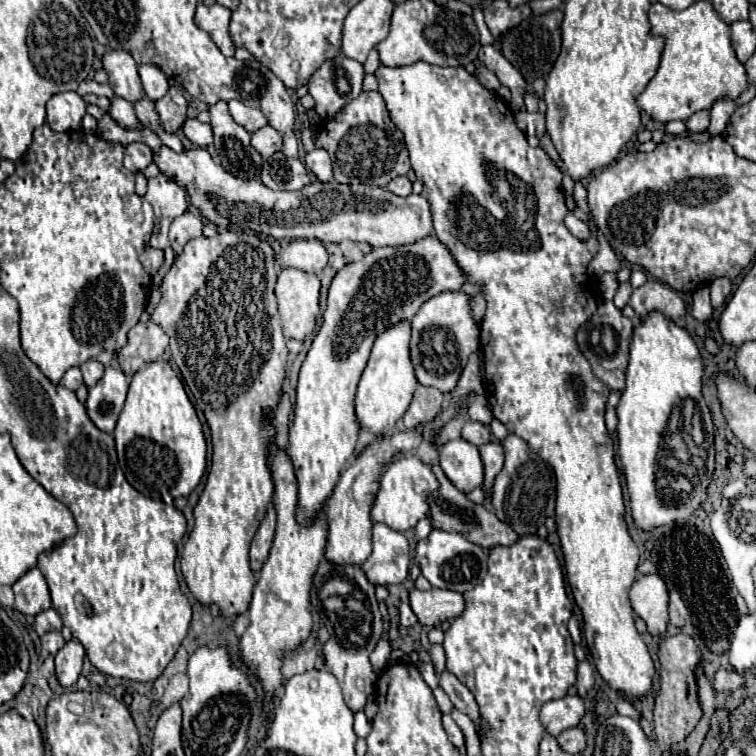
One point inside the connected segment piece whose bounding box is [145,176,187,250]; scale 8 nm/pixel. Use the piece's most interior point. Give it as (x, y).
(168, 200)

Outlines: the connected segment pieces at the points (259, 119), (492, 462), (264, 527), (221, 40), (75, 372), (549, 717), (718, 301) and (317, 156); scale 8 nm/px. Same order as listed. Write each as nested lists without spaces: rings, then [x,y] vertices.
[[[231,100],[229,102],[229,112],[231,112],[233,120],[237,124],[241,124],[247,132],[257,132],[259,128],[267,126],[267,118],[263,116],[263,112],[259,112],[259,108],[245,106],[239,100]]]
[[[489,442],[489,444],[483,444],[479,448],[481,452],[481,460],[483,460],[483,466],[485,466],[485,482],[483,482],[483,490],[485,490],[485,502],[491,500],[491,484],[495,480],[495,476],[501,472],[503,468],[503,448],[499,442]]]
[[[273,504],[267,508],[267,514],[251,542],[251,570],[255,574],[261,572],[267,556],[269,556],[269,548],[273,544],[273,538],[275,538],[275,508]]]
[[[199,4],[197,6],[195,24],[211,36],[211,40],[217,44],[217,48],[225,56],[235,54],[235,44],[229,34],[229,22],[231,22],[231,10],[227,10],[225,6],[219,6],[219,4],[213,4],[213,6]]]
[[[75,366],[75,368],[69,368],[63,376],[63,386],[69,388],[69,390],[77,390],[79,386],[83,384],[83,376],[81,376],[81,370]]]
[[[563,696],[551,700],[541,708],[541,724],[551,736],[559,736],[563,730],[573,728],[583,718],[583,700],[579,696]]]
[[[715,278],[709,284],[709,288],[711,288],[711,306],[719,308],[725,302],[725,298],[729,296],[729,292],[731,292],[731,282],[727,278]]]
[[[315,148],[311,152],[307,152],[305,156],[305,166],[311,174],[315,174],[321,182],[327,182],[333,172],[331,172],[331,160],[327,156],[327,152],[323,152],[323,148]]]

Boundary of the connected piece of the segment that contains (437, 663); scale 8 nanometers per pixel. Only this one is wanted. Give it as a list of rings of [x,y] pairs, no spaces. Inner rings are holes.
[[[433,644],[431,650],[429,650],[429,654],[431,654],[431,660],[433,660],[435,670],[437,672],[443,672],[445,670],[445,652],[443,652],[443,646],[441,644]]]

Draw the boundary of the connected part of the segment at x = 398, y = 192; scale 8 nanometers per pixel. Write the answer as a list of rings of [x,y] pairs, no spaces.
[[[397,176],[387,184],[387,190],[393,192],[395,196],[409,196],[411,194],[411,182],[407,176]]]

